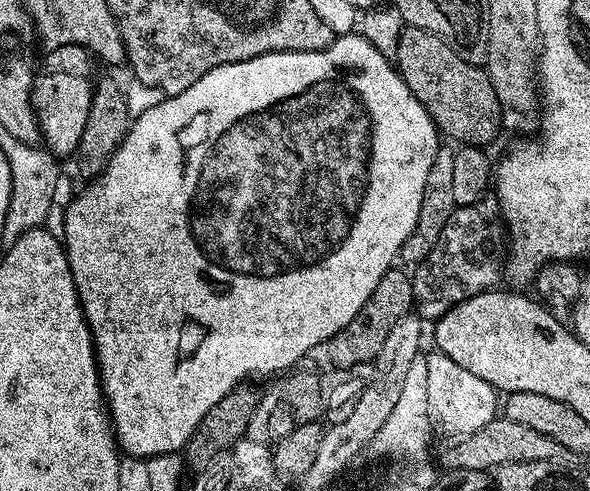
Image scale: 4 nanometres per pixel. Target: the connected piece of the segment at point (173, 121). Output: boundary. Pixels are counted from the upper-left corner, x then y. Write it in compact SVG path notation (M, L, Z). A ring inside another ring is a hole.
M349 33L347 35L337 35L328 46L320 51L271 51L265 55L259 55L246 61L237 63L227 63L218 69L210 69L190 89L186 89L177 95L164 97L160 103L153 108L146 108L131 120L130 126L124 140L118 145L118 149L108 159L103 171L91 180L92 183L84 192L82 190L75 196L75 199L65 210L64 230L62 232L62 242L64 251L68 255L68 264L72 280L76 286L76 292L80 298L80 307L84 311L84 319L88 322L88 328L92 331L92 344L96 346L96 367L100 370L100 390L106 400L106 410L112 420L112 429L116 436L119 450L125 456L147 460L154 455L175 455L183 452L188 445L188 438L198 429L198 421L206 417L206 412L213 407L226 393L230 393L235 387L241 386L245 382L247 375L272 375L275 371L287 372L295 368L296 363L307 351L312 351L316 346L334 337L366 305L366 297L374 293L374 288L378 281L387 271L393 270L395 260L400 254L400 247L410 237L414 225L418 221L418 213L422 209L422 193L426 189L426 176L430 174L430 165L434 165L434 157L442 150L442 136L436 129L436 122L432 120L432 115L426 113L426 109L410 93L404 78L400 72L390 62L389 56L384 55L379 49L375 48L370 41L363 38L359 33ZM404 143L404 195L400 192L400 146Z

